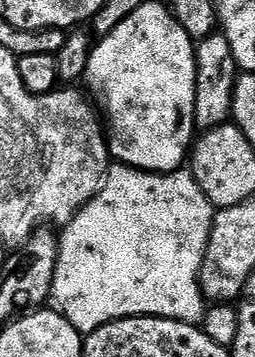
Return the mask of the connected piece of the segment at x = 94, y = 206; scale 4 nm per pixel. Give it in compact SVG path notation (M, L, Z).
M112 164L94 199L84 205L82 211L68 225L62 226L61 232L58 234L57 271L53 275L53 291L51 292L54 308L67 317L69 323L73 323L77 332L84 335L97 331L100 325L110 321L120 321L126 317L164 317L174 321L184 321L190 325L199 325L205 312L205 298L199 286L199 272L205 259L211 224L216 212L215 206L203 194L201 187L195 182L195 178L191 176L190 172L147 173L143 169L135 169L132 165Z

